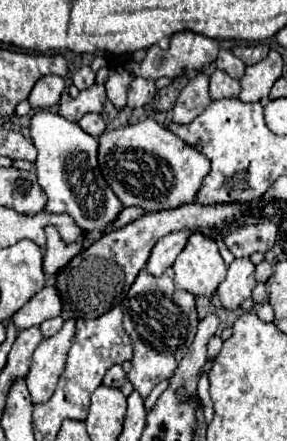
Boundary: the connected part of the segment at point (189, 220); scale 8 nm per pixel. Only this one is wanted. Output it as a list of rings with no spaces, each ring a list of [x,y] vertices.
[[[191,203],[191,205],[181,205],[179,209],[171,209],[171,211],[163,211],[163,213],[145,213],[143,217],[127,223],[125,227],[113,229],[111,233],[107,233],[103,239],[99,239],[95,245],[91,245],[91,249],[85,249],[79,257],[73,257],[71,263],[67,265],[67,269],[63,269],[57,277],[55,277],[55,287],[59,289],[61,297],[63,297],[63,313],[65,317],[99,317],[103,313],[107,313],[111,307],[121,305],[123,297],[127,295],[127,289],[131,287],[131,283],[135,281],[135,277],[139,275],[139,271],[145,267],[151,249],[155,247],[155,243],[169,235],[171,231],[181,231],[181,229],[197,229],[197,227],[217,227],[223,225],[223,221],[227,221],[227,217],[231,217],[231,213],[239,213],[239,209],[245,209],[249,203],[245,205],[199,205],[199,203]]]

